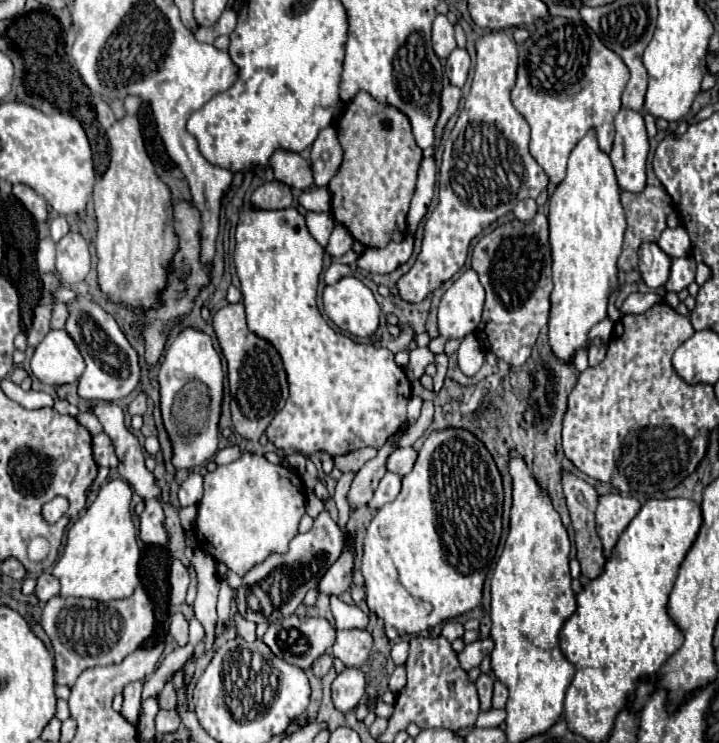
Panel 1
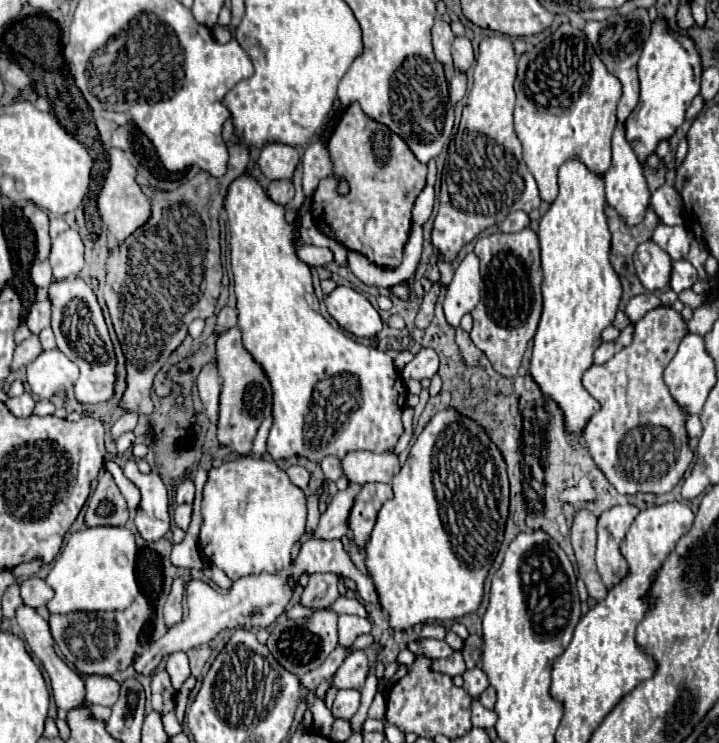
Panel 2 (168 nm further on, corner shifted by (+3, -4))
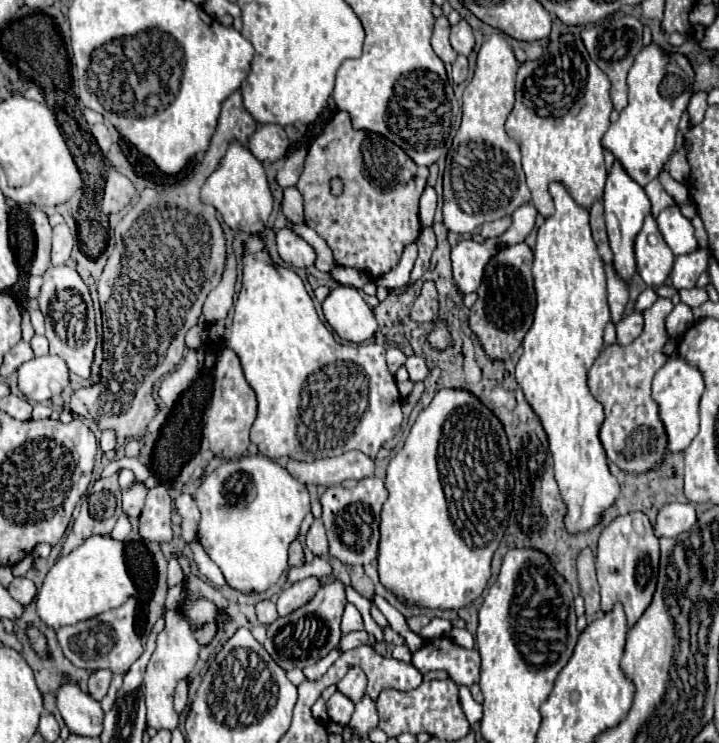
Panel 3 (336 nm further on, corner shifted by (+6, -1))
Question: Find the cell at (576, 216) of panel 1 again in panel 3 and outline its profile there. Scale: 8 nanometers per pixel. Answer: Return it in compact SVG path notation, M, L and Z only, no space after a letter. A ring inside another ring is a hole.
M559 182L549 184L549 192L555 202L555 212L537 230L537 246L533 250L533 280L537 308L533 326L529 328L523 340L523 354L515 366L515 378L525 394L525 400L539 416L549 440L555 480L567 508L565 530L569 534L581 534L595 528L601 522L603 512L611 508L619 498L619 482L615 476L611 476L607 454L599 440L599 428L605 420L603 406L593 398L587 386L587 374L595 358L603 350L603 330L611 316L607 304L607 278L603 270L603 260L597 256L597 248L591 238L589 210L575 204L565 186Z

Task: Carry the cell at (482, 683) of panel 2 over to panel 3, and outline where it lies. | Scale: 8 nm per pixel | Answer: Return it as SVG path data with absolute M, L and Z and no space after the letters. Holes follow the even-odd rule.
M447 636L425 640L425 646L413 654L413 666L419 672L445 670L453 682L465 686L479 680L479 664L477 650L467 650Z

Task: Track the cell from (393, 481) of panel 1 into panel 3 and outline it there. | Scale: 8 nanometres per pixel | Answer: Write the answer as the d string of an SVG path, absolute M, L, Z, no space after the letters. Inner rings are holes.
M365 478L355 488L329 486L321 496L321 520L329 540L329 556L343 564L369 564L377 558L381 506L387 500L387 488L381 478Z

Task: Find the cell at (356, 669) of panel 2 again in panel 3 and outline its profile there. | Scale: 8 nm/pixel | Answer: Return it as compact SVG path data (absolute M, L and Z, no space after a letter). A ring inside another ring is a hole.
M351 668L347 676L337 684L337 690L345 694L351 702L359 702L365 696L365 686L367 686L367 680L361 668Z

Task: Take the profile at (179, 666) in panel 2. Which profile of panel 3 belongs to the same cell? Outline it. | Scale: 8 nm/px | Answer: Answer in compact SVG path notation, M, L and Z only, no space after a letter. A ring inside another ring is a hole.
M181 680L181 684L177 684L175 688L175 712L181 714L187 706L187 682Z

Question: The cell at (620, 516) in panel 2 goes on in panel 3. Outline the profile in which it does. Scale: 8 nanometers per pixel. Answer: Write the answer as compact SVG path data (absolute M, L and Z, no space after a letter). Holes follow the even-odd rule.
M643 512L619 516L613 524L609 524L603 530L603 534L599 536L595 568L597 568L597 582L601 588L601 610L611 612L613 606L619 602L625 610L627 626L633 628L653 600L659 574L659 538L653 534L651 522Z

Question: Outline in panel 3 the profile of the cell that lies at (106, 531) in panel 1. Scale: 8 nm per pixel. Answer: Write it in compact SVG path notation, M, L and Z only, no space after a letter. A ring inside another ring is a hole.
M91 536L69 556L63 556L51 566L37 594L37 614L49 628L59 630L119 608L127 598L135 596L135 592L123 558L123 542L109 536Z

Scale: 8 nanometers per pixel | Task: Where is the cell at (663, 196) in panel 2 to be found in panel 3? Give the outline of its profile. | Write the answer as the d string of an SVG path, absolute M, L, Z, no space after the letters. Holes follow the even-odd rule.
M653 216L645 218L645 224L639 236L635 238L635 258L637 258L637 272L647 286L665 284L667 276L671 274L675 256L667 246L665 238L661 236Z

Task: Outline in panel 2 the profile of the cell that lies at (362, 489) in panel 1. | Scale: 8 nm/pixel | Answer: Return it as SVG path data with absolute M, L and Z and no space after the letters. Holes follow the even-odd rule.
M348 483L348 487L344 491L338 491L332 497L332 501L328 503L326 513L320 517L318 529L314 531L316 537L322 537L322 539L340 539L342 535L350 533L348 517L350 517L350 511L354 507L354 499L360 493L360 489L362 489L362 485Z

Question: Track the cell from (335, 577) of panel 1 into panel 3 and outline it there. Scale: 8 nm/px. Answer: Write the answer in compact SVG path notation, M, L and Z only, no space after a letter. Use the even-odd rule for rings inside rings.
M305 578L301 582L295 582L291 584L289 588L285 588L277 600L277 612L279 616L287 616L289 612L305 606L311 598L313 598L313 592L317 592L317 588L321 586L321 582L317 578Z

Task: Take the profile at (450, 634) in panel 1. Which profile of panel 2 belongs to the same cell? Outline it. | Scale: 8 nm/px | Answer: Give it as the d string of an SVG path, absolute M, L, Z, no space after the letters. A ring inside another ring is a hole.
M424 625L424 627L422 627L422 637L444 639L444 637L446 637L446 627L444 627L444 625Z

